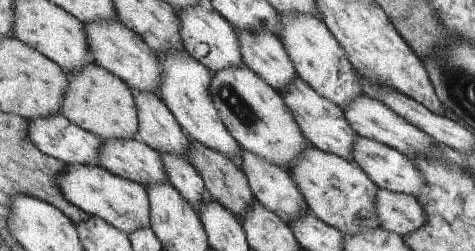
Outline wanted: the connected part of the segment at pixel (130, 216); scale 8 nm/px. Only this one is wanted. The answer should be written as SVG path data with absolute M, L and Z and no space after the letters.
M68 165L60 177L56 177L56 185L60 185L64 197L90 216L104 219L106 223L124 231L126 234L136 229L151 229L150 199L145 187L134 181L118 177L105 168L92 165Z

